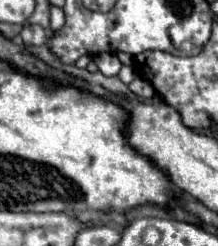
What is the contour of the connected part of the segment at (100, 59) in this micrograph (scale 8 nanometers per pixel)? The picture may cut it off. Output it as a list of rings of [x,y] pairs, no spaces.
[[[100,53],[94,57],[94,63],[98,65],[98,69],[104,73],[104,75],[118,75],[122,63],[120,59],[114,55],[114,53]]]

